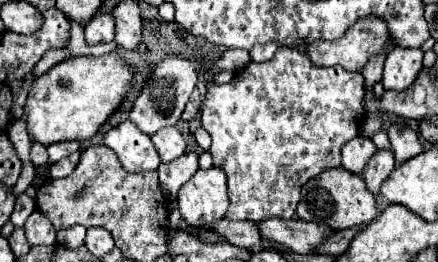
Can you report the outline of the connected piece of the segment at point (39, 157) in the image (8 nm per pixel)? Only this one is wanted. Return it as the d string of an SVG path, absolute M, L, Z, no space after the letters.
M33 144L29 156L31 156L31 164L33 164L35 168L47 164L47 152L45 152L45 146L41 146L41 144Z

